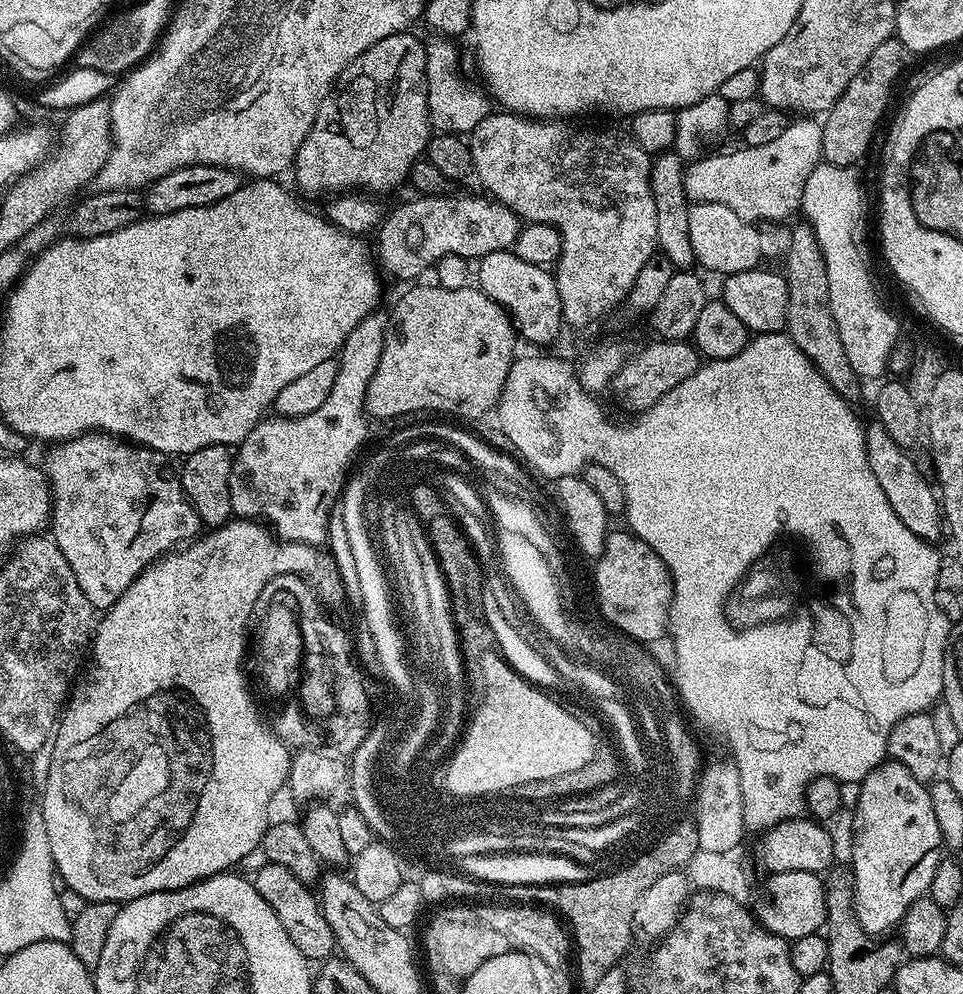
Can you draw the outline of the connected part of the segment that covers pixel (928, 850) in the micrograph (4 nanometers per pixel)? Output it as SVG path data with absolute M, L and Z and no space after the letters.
M895 762L879 764L869 776L865 776L863 780L859 781L858 788L860 788L860 797L856 800L856 829L852 832L852 861L850 861L850 867L854 874L852 889L856 903L856 920L862 926L862 930L866 930L870 934L888 934L891 933L888 932L891 928L893 931L899 925L901 918L906 914L906 910L910 910L913 902L928 895L928 887L934 879L934 873L938 870L942 859L941 836L937 819L934 818L929 789L918 778L914 778L914 774L910 774L910 770L906 770L906 766Z

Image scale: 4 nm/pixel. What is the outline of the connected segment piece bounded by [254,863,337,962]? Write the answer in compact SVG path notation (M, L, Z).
M271 863L258 870L254 875L254 883L258 894L262 894L262 898L266 898L266 902L270 902L270 910L274 910L274 914L278 914L278 922L282 922L286 934L290 934L290 942L294 942L294 946L304 948L306 944L304 940L324 944L325 949L310 948L310 946L304 948L304 957L309 962L323 962L329 959L330 954L337 951L334 931L323 916L317 893L309 885L299 881L290 870L282 865Z

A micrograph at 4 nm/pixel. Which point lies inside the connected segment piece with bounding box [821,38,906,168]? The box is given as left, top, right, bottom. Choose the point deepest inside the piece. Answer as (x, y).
(848, 127)

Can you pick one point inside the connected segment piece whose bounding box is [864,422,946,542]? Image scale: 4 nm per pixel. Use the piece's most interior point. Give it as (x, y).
(916, 503)

